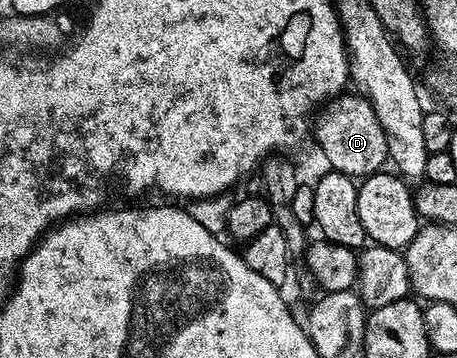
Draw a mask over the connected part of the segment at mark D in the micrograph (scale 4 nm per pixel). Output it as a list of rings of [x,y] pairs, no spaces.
[[[339,96],[325,108],[317,118],[316,133],[318,129],[319,135],[326,137],[326,146],[323,147],[322,153],[330,164],[327,166],[333,172],[343,173],[355,179],[365,179],[370,174],[379,172],[387,164],[390,152],[386,132],[384,127],[380,127],[380,119],[376,119],[376,111],[365,97],[346,96]]]

